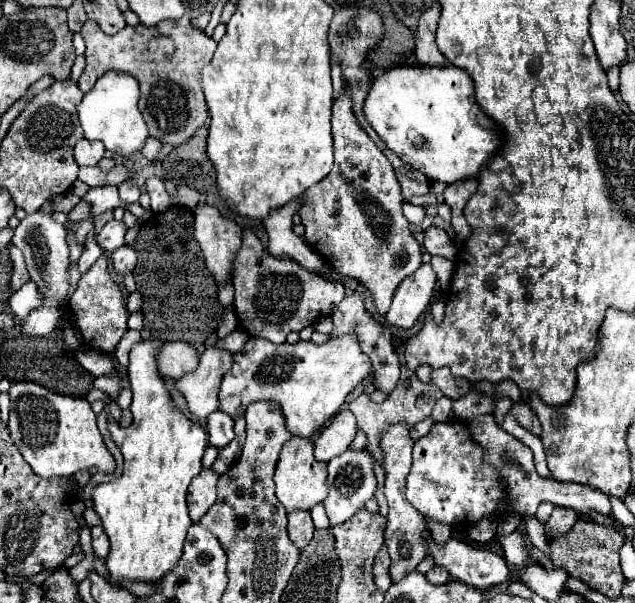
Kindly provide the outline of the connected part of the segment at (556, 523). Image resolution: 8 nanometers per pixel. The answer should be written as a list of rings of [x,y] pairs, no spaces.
[[[554,509],[548,523],[546,523],[546,533],[550,537],[562,535],[570,531],[570,527],[576,523],[576,513],[574,511],[564,511],[564,509]]]

